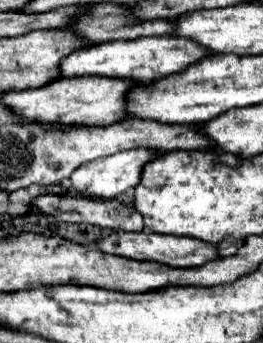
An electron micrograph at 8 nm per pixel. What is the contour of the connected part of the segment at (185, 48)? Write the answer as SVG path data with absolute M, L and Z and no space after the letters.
M158 36L158 38L142 38L142 40L110 40L94 46L86 46L70 52L62 58L60 76L114 76L114 78L130 78L140 82L154 82L162 76L170 76L174 72L182 72L186 64L194 64L200 58L208 56L206 48L198 48L192 40L180 40L174 36Z

